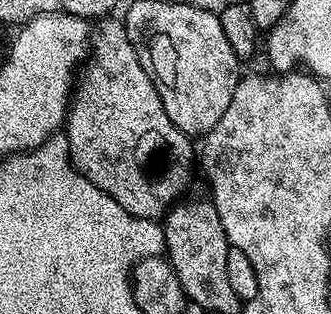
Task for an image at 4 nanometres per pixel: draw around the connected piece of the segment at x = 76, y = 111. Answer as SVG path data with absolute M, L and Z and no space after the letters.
M105 18L100 21L101 29L91 36L91 51L76 77L69 114L65 118L63 134L69 140L69 157L77 172L83 174L99 190L103 190L127 214L144 220L160 221L165 213L186 195L193 180L195 168L194 141L186 136L163 110L163 102L155 90L152 78L143 70L135 46L127 38L127 30L120 19Z

